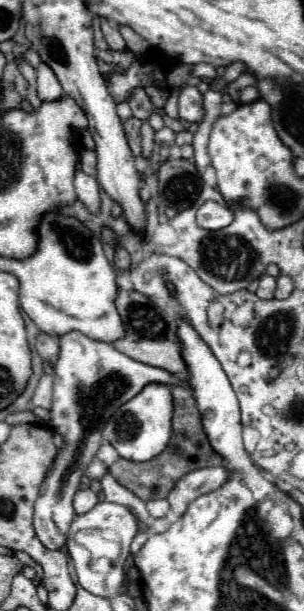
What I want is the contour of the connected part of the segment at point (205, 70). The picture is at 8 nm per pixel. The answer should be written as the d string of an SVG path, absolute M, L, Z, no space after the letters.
M196 64L192 68L192 74L190 76L204 76L204 78L210 78L210 80L216 80L216 68L210 66L210 64Z

